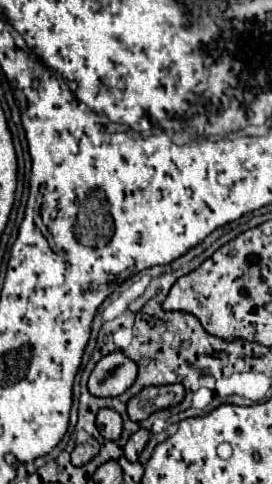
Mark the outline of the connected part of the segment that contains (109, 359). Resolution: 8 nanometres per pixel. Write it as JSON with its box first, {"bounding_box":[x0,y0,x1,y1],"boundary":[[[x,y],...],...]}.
{"bounding_box":[88,351,138,397],"boundary":[[[122,351],[104,355],[90,373],[88,389],[96,397],[116,397],[124,393],[136,379],[138,367]]]}

